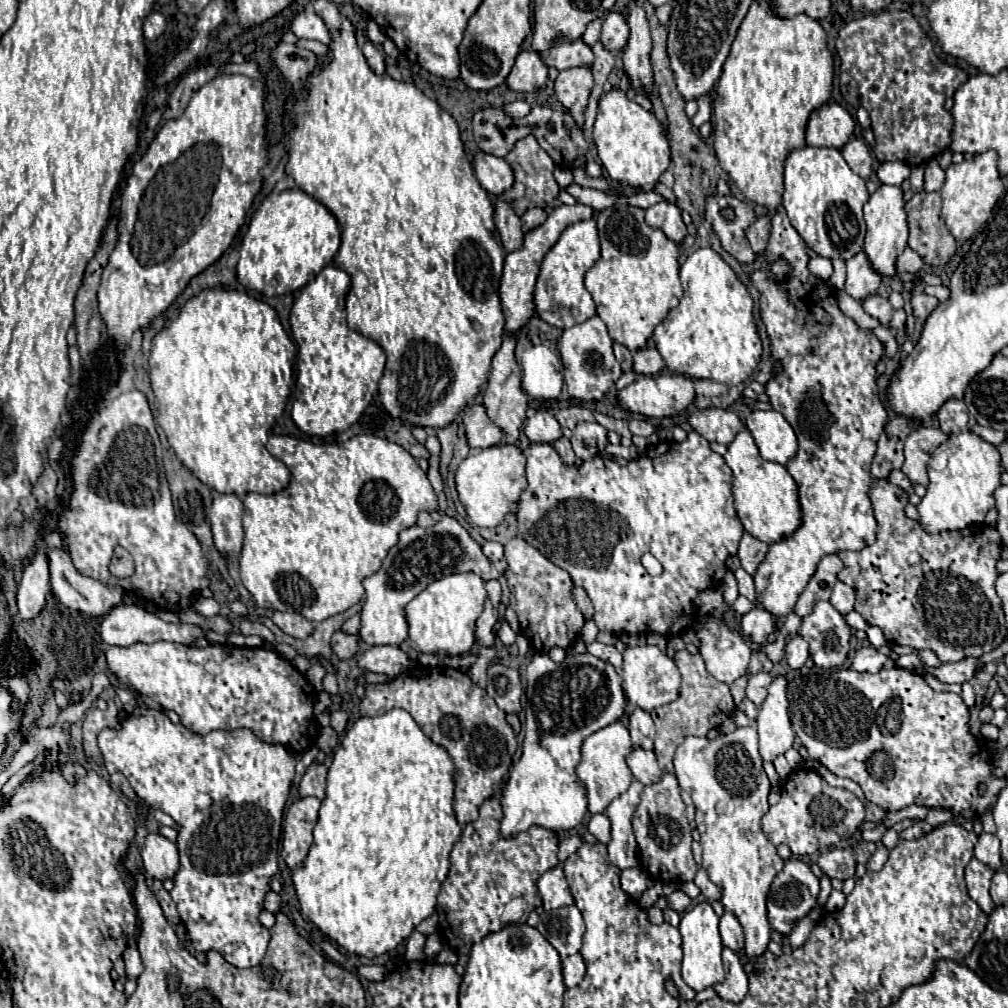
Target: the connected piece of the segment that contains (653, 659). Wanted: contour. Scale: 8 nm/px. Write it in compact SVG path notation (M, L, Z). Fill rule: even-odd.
M638 645L628 647L624 651L624 665L622 665L622 689L632 707L640 707L644 711L652 711L654 707L672 703L678 699L680 691L680 671L674 661L654 645Z

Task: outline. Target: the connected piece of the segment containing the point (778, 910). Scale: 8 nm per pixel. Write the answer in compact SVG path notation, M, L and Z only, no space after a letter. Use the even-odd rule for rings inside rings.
M790 857L784 863L784 869L774 877L774 881L770 885L770 891L768 891L768 901L766 903L768 903L768 921L770 921L772 929L776 929L782 935L788 935L794 929L794 925L804 915L808 915L808 911L816 905L818 893L820 893L818 877L810 871L810 867L804 861L800 861L796 857Z

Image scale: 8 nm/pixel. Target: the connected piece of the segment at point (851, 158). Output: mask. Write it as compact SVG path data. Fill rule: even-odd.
M850 137L850 141L840 149L842 157L846 159L848 167L860 175L860 177L868 177L872 173L872 155L870 149L864 145L862 139L858 137Z

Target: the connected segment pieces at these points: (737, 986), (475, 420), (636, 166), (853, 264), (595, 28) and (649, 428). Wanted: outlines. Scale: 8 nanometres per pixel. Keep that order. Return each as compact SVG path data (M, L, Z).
M724 947L722 949L722 963L724 963L726 979L722 983L716 983L714 991L726 1001L740 1003L744 999L744 995L748 993L748 977L744 973L740 957L734 951L730 951L728 947Z
M482 405L464 409L462 423L466 427L466 439L470 449L486 449L502 441L502 431L488 419Z
M620 89L606 91L598 101L594 143L602 167L608 171L608 175L616 181L626 181L630 187L642 187L644 191L652 191L660 175L670 165L670 147L660 121L654 117L654 113L646 111Z
M864 251L854 255L848 261L848 277L846 277L846 293L852 295L856 301L862 301L864 297L876 293L876 289L882 283L882 275L874 271L870 265L870 259Z
M598 19L598 21L594 21L594 23L590 23L590 25L588 25L586 33L582 35L582 41L584 41L586 45L590 45L590 47L592 47L592 45L598 41L598 37L600 37L600 23L602 23L602 21Z
M632 419L632 421L630 421L630 431L632 431L634 435L650 437L656 429L654 429L654 425L652 425L650 421L644 421L644 419Z

